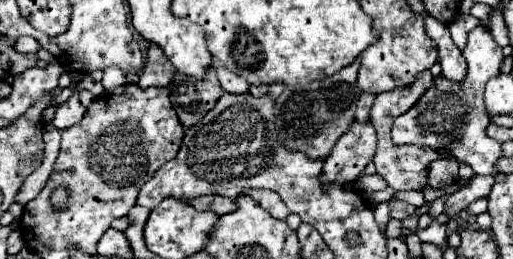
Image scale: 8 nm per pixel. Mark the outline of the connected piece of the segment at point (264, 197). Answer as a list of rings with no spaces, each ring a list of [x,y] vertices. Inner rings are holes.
[[[246,188],[242,190],[242,194],[252,196],[266,212],[270,212],[274,218],[278,220],[286,220],[286,216],[290,214],[290,210],[286,208],[286,204],[280,200],[280,196],[272,190],[260,190],[260,188]]]

